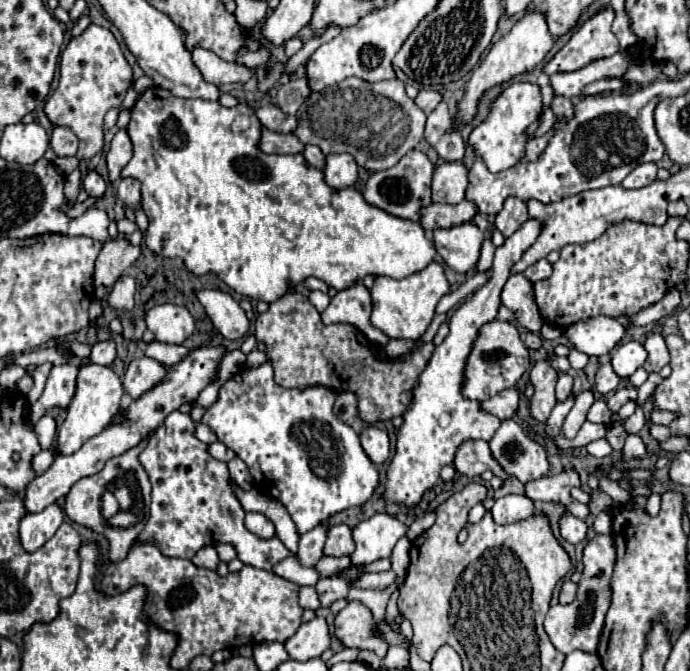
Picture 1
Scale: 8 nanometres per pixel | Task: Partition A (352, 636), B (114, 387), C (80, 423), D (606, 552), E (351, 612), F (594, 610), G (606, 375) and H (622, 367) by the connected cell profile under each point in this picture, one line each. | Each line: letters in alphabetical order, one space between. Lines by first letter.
A E
B C
D F
G
H

